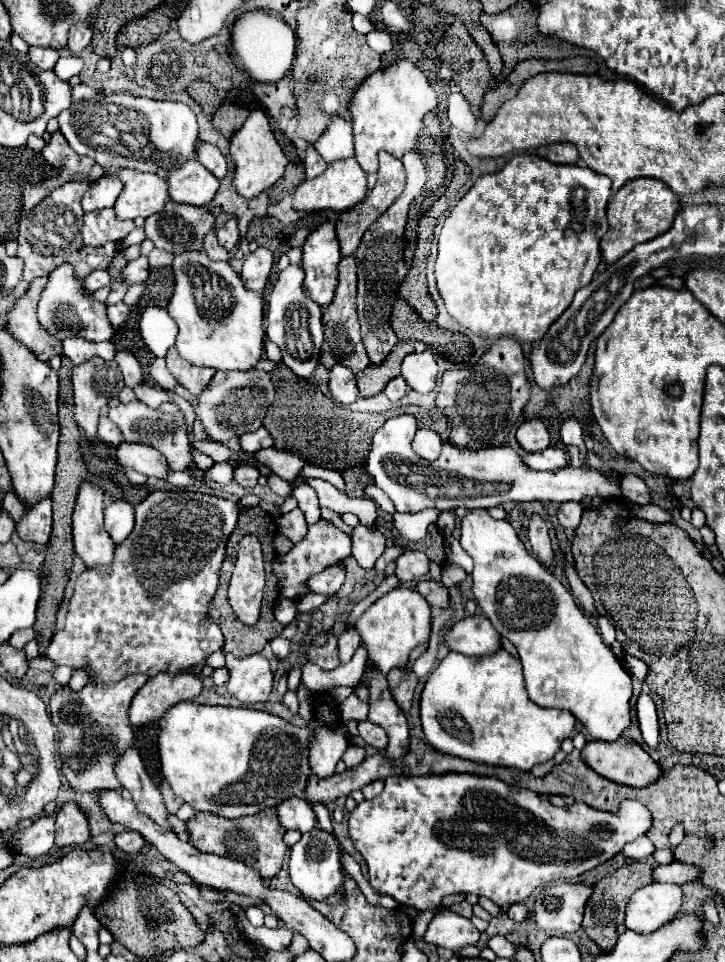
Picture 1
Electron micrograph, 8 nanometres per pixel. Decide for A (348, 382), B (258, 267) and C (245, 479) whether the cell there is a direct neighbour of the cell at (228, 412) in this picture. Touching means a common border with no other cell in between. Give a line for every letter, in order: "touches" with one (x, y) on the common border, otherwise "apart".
A: apart
B: apart
C: apart

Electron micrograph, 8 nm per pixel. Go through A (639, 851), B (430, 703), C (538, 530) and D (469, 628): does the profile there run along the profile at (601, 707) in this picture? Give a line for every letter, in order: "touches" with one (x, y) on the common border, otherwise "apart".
A: apart
B: touches (535, 702)
C: touches (537, 558)
D: touches (492, 624)

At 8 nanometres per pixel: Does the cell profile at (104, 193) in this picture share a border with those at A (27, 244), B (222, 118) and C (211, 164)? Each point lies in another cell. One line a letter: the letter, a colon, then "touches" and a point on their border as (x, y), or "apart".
A: touches (82, 197)
B: apart
C: apart

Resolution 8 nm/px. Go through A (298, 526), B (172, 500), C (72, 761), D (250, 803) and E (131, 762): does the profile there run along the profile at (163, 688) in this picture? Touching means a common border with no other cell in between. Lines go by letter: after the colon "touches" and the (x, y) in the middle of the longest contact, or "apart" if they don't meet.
A: apart
B: touches (171, 673)
C: touches (130, 705)
D: touches (173, 706)
E: apart

